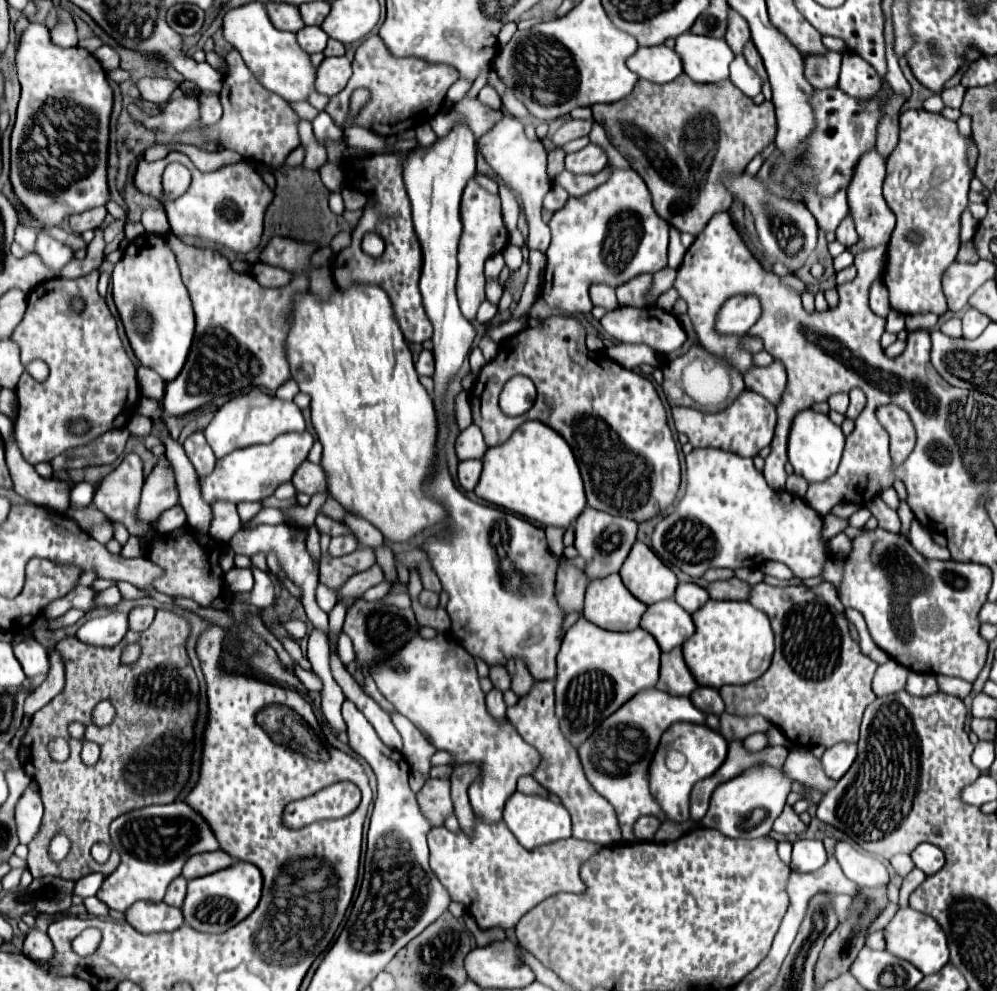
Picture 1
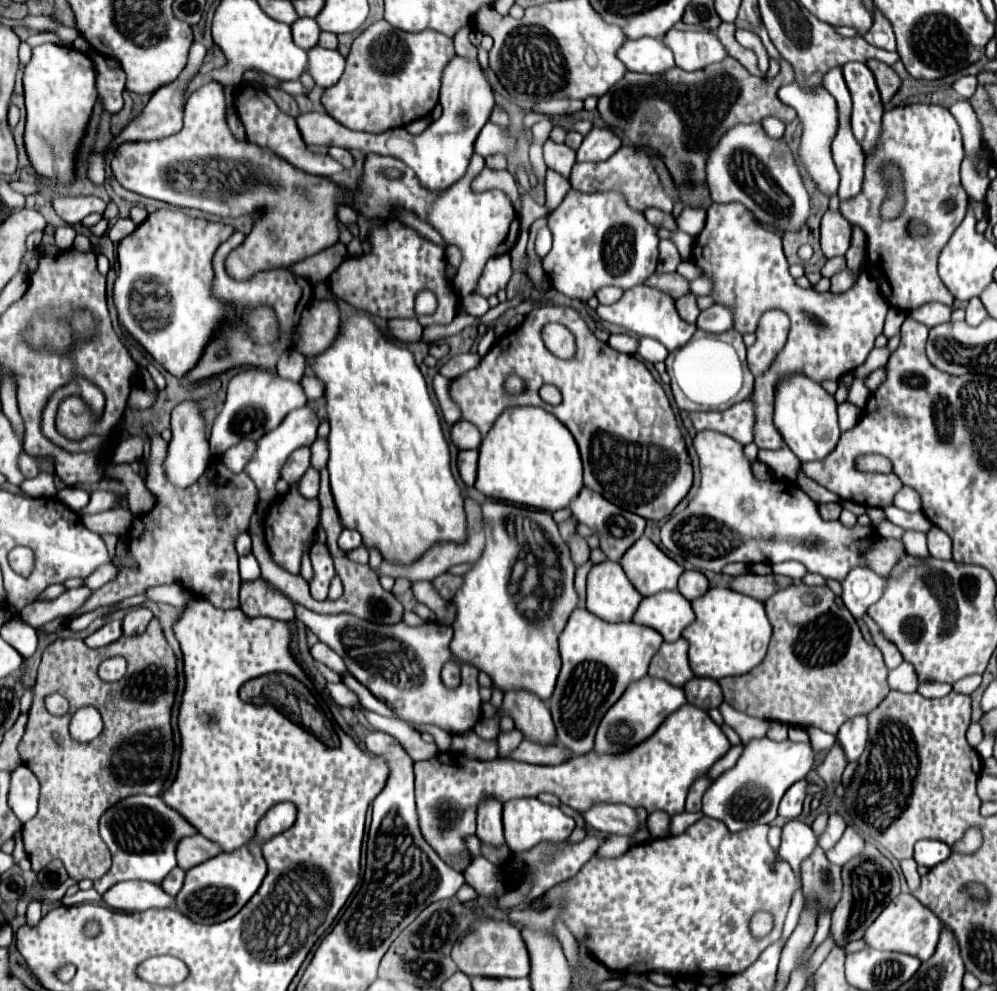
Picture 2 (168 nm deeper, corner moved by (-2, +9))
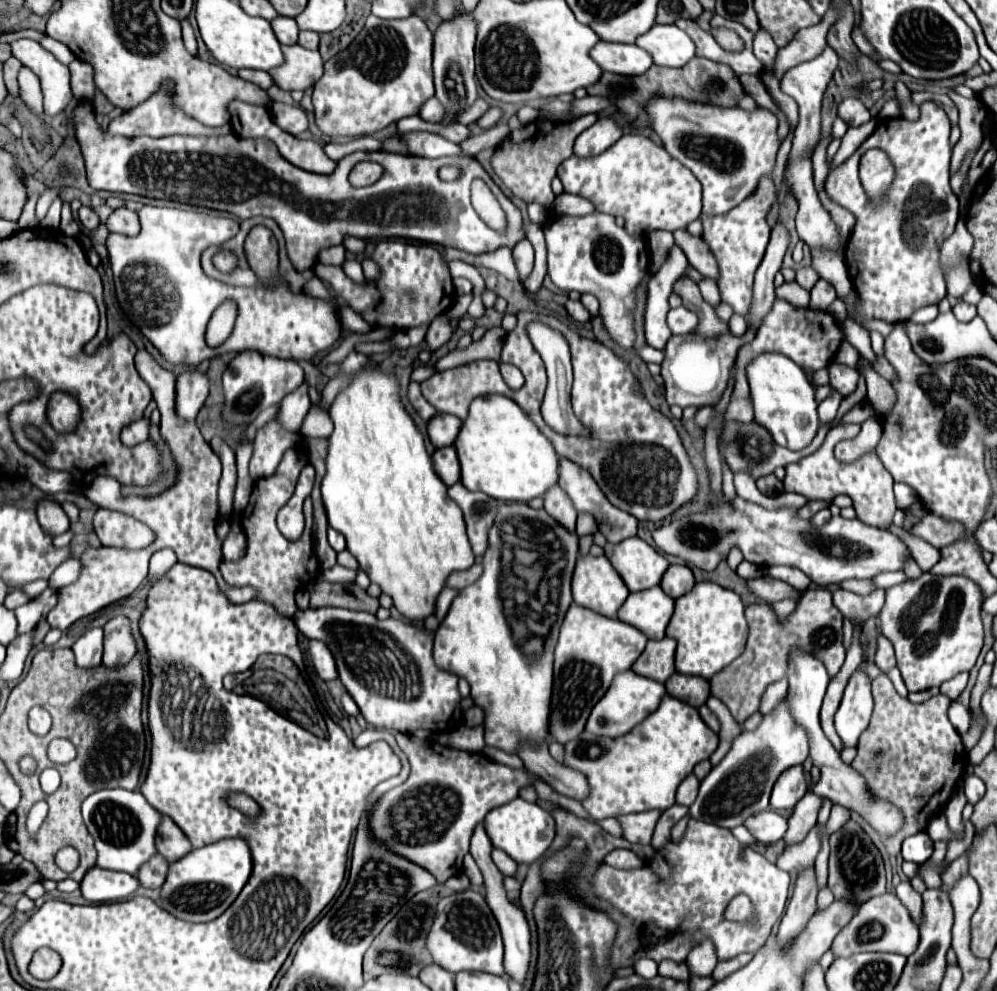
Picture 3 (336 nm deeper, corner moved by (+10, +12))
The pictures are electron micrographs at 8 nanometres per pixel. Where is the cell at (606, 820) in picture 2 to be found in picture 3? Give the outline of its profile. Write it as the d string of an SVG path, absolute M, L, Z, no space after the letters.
M646 811L646 813L630 813L630 815L618 815L614 817L622 827L622 837L630 843L650 845L654 825L660 819L662 811Z

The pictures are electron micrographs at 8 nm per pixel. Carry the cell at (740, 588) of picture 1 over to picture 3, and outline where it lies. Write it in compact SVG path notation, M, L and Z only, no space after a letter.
M758 577L758 579L748 579L746 581L746 587L750 593L758 595L760 599L768 601L768 603L776 603L780 599L786 599L786 597L792 597L796 595L796 591L788 585L788 583L782 583L778 579L772 579L772 577Z

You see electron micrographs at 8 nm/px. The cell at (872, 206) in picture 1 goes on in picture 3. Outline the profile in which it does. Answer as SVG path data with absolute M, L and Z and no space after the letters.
M846 97L846 99L842 99L842 103L838 105L838 115L840 115L850 127L862 125L862 123L866 123L866 121L872 117L870 111L866 109L866 105L864 105L858 97Z

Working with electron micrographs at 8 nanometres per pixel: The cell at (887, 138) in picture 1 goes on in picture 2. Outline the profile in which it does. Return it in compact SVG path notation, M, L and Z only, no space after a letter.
M870 60L870 62L866 62L866 66L868 66L868 68L872 70L872 74L874 74L876 86L878 86L880 94L882 94L882 102L888 102L888 100L896 94L896 90L900 88L900 78L898 78L898 74L896 74L888 64L878 62L878 60Z

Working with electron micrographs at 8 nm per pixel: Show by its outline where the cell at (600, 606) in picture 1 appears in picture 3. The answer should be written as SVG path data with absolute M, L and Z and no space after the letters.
M584 555L576 561L572 595L574 603L580 607L592 609L604 617L616 617L616 611L622 607L630 591L604 555Z

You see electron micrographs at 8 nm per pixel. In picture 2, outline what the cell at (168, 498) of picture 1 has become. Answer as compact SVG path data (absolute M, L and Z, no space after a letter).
M184 400L172 410L172 440L168 446L168 458L164 462L166 474L172 484L186 488L194 484L206 470L210 458L210 448L206 440L206 420L202 416L200 404L196 400Z

